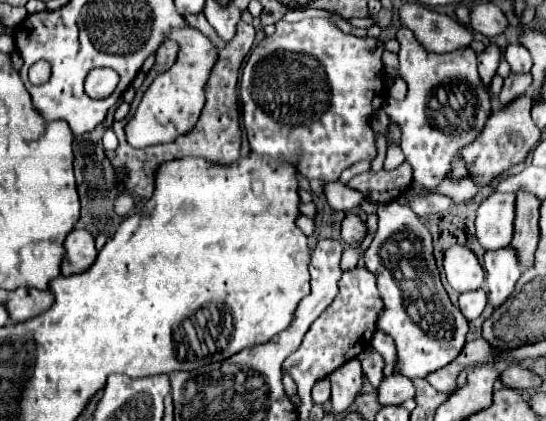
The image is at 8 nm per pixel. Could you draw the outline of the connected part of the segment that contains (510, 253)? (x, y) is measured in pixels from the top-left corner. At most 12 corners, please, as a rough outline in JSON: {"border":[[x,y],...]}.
{"border":[[512,245],[486,251],[488,301],[498,307],[522,275]]}

